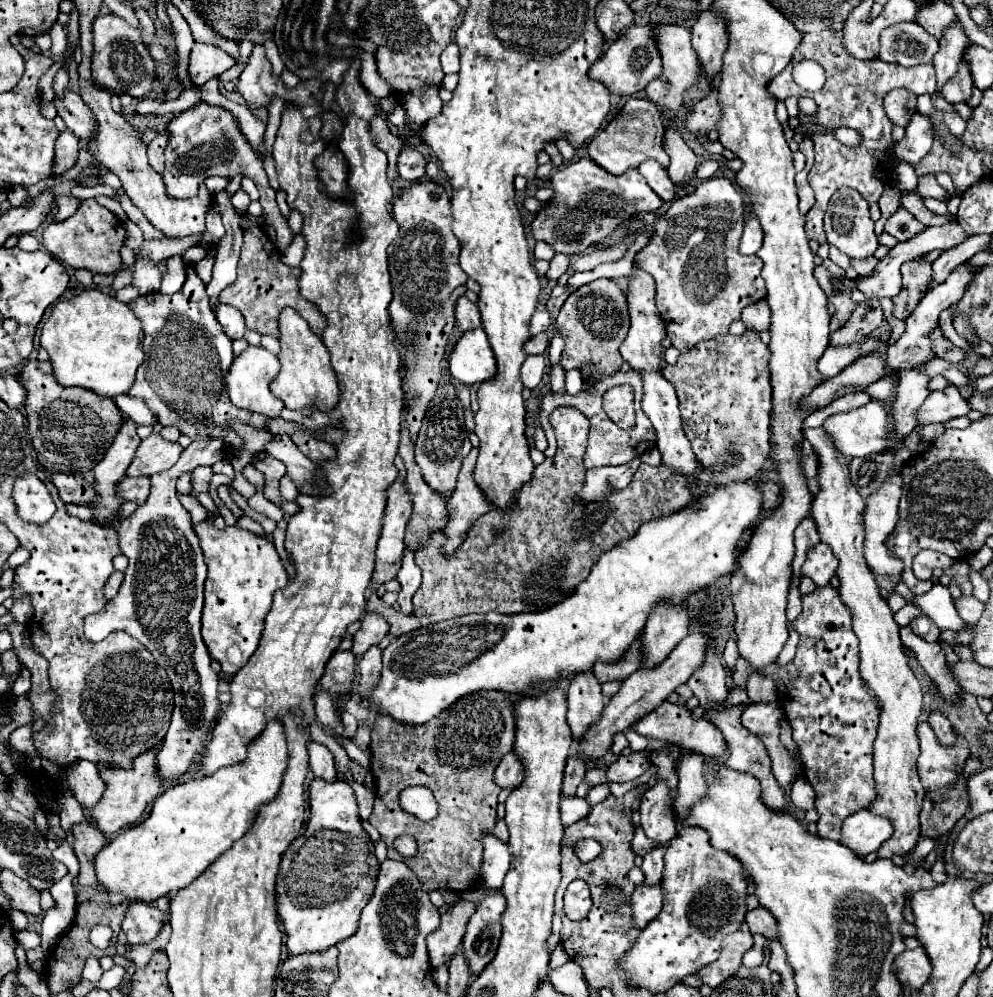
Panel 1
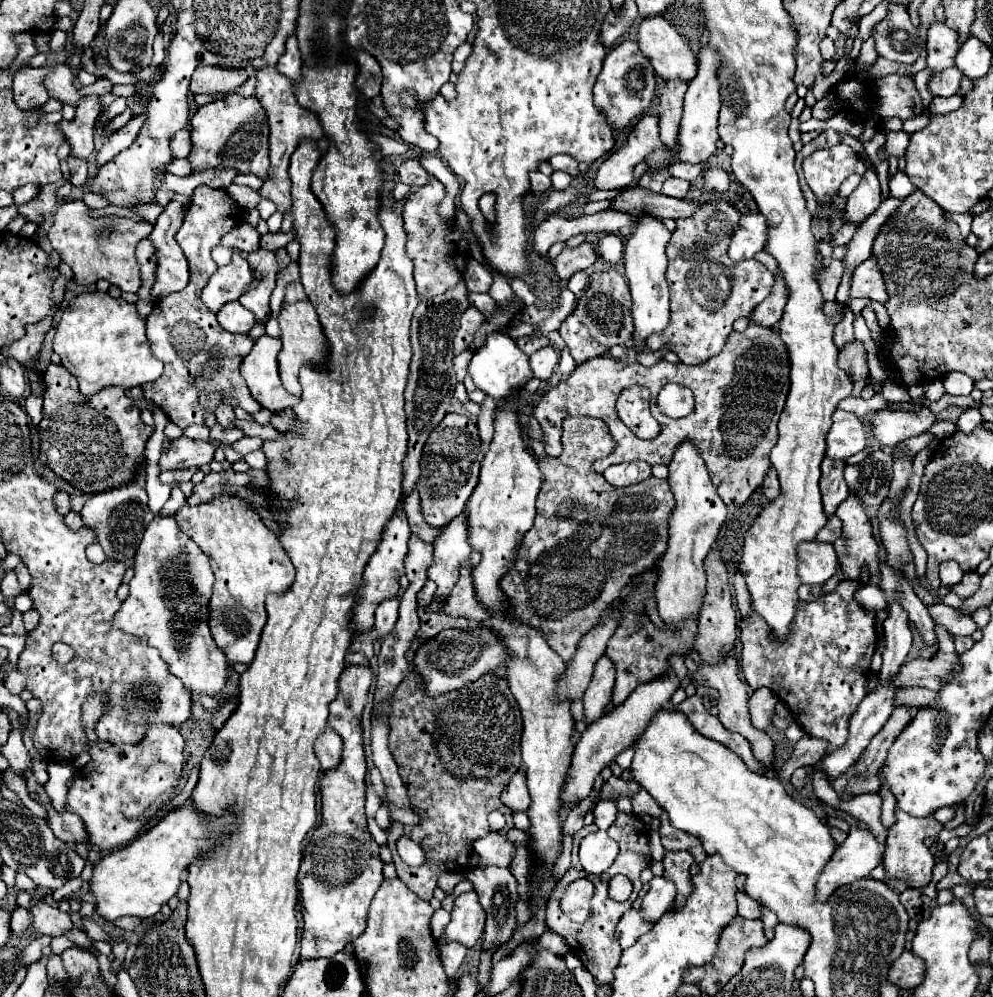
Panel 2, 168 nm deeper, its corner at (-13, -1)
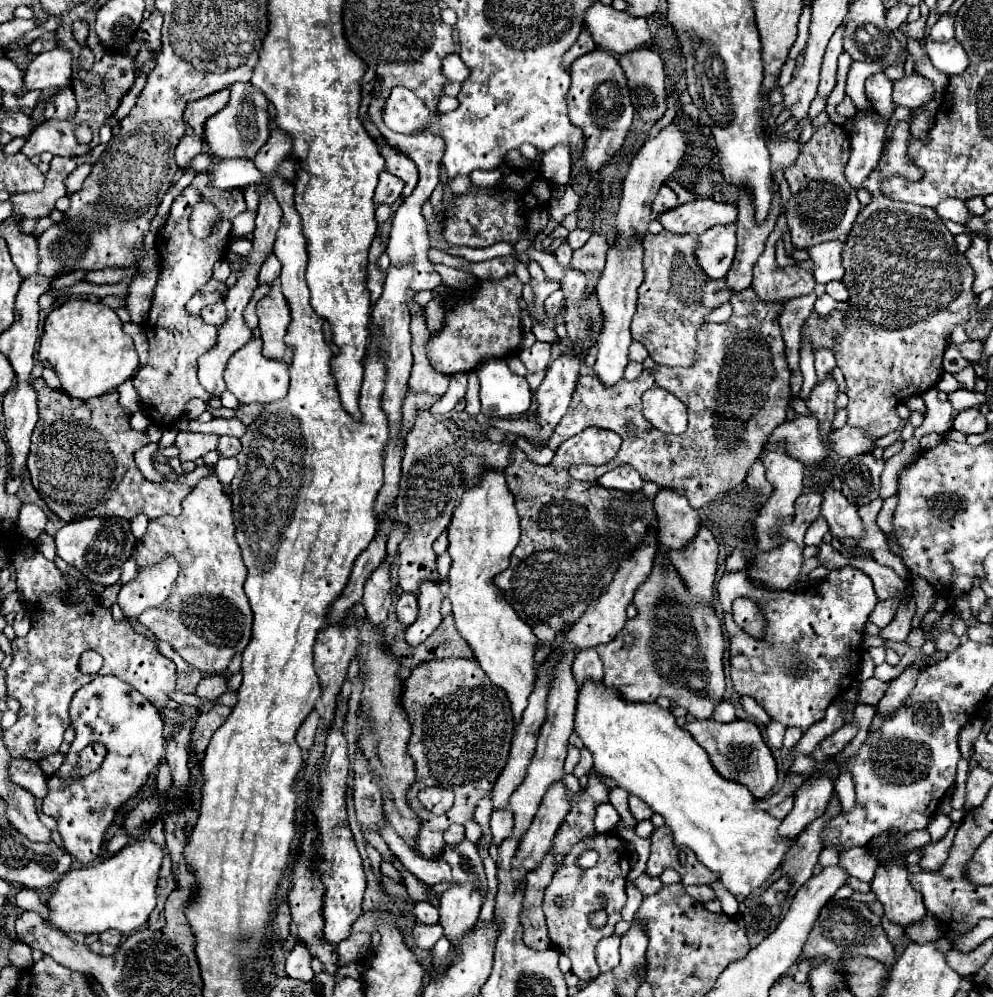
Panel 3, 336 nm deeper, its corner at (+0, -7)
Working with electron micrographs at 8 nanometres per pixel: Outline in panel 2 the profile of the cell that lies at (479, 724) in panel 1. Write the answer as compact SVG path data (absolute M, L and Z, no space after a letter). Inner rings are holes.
M411 671L393 695L389 727L389 747L409 791L411 807L421 815L421 823L409 827L391 819L391 827L385 831L387 845L393 853L397 875L413 893L431 901L441 873L463 875L463 871L471 869L473 843L491 833L487 821L491 811L497 809L505 815L505 827L497 833L505 835L513 829L513 815L509 807L503 807L499 795L521 765L521 711L503 675L489 673L459 691L429 699L421 691L421 677ZM403 835L425 849L427 863L409 867L401 861L395 843Z

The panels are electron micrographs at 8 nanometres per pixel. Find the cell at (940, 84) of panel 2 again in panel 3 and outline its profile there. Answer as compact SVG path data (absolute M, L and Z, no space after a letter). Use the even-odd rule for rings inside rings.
M918 73L894 81L892 103L896 107L902 105L902 107L908 107L908 109L918 109L924 103L928 103L932 97L934 97L932 83Z

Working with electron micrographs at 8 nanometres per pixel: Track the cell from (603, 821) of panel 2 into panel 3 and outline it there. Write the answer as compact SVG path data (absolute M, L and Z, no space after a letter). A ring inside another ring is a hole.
M604 803L604 805L596 807L596 817L594 817L596 833L612 831L618 821L620 821L620 815L618 815L618 811L610 803Z

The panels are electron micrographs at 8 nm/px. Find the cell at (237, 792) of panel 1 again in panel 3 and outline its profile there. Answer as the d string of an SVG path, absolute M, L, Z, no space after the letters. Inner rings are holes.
M142 839L136 845L120 849L114 857L102 859L86 869L68 871L56 885L46 903L50 915L46 923L62 933L100 935L106 929L116 929L124 935L140 929L156 907L156 881L164 851L152 841Z

